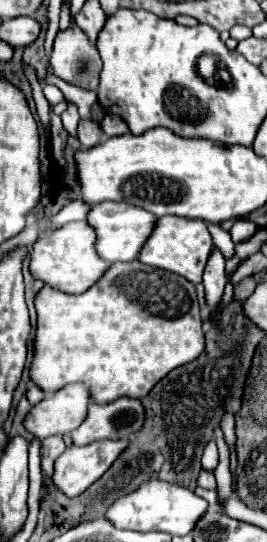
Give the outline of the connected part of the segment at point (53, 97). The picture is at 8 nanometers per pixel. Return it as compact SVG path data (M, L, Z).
M45 84L43 86L43 93L45 98L48 100L50 106L54 106L64 101L64 95L59 88L53 84Z

